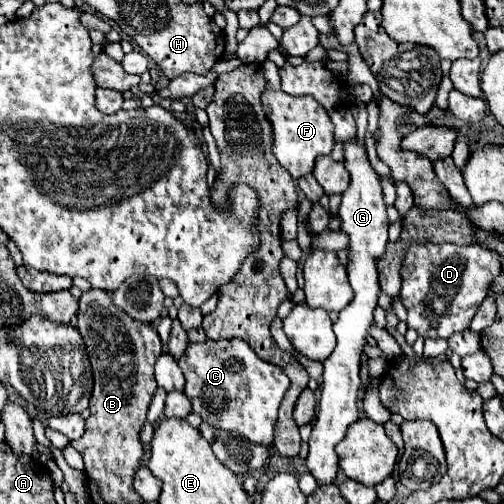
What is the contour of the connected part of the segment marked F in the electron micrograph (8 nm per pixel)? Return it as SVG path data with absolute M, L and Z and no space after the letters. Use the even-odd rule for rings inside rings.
M264 61L264 75L268 79L268 85L272 89L264 91L262 95L262 107L264 113L268 115L272 127L274 127L274 155L280 161L280 165L294 177L302 177L312 173L314 161L318 155L328 155L334 147L334 125L320 103L312 97L290 97L280 91L280 77L278 77L278 67L272 61Z

